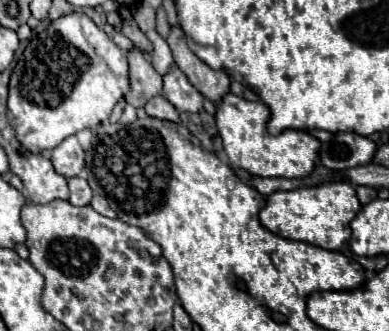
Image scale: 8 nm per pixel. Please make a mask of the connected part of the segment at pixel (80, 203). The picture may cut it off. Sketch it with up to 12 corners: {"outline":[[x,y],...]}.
{"outline":[[83,177],[69,179],[71,203],[85,207],[93,191]]}

